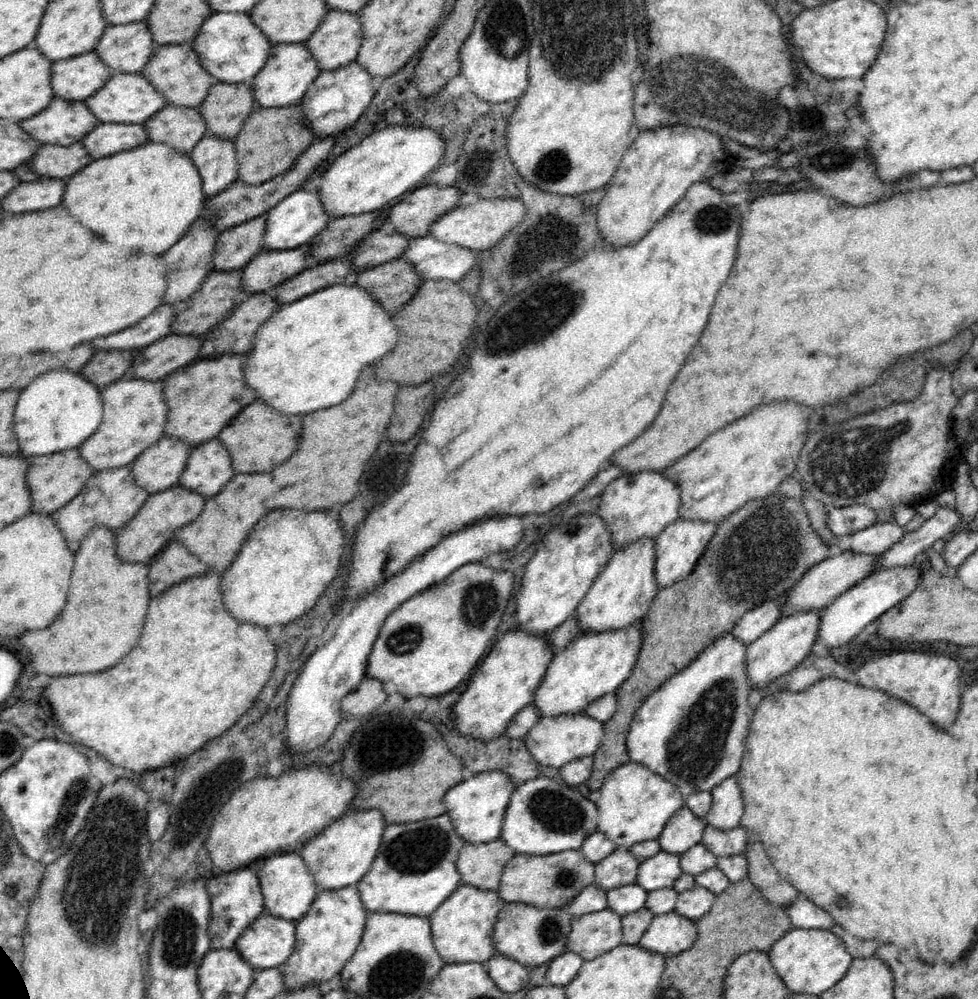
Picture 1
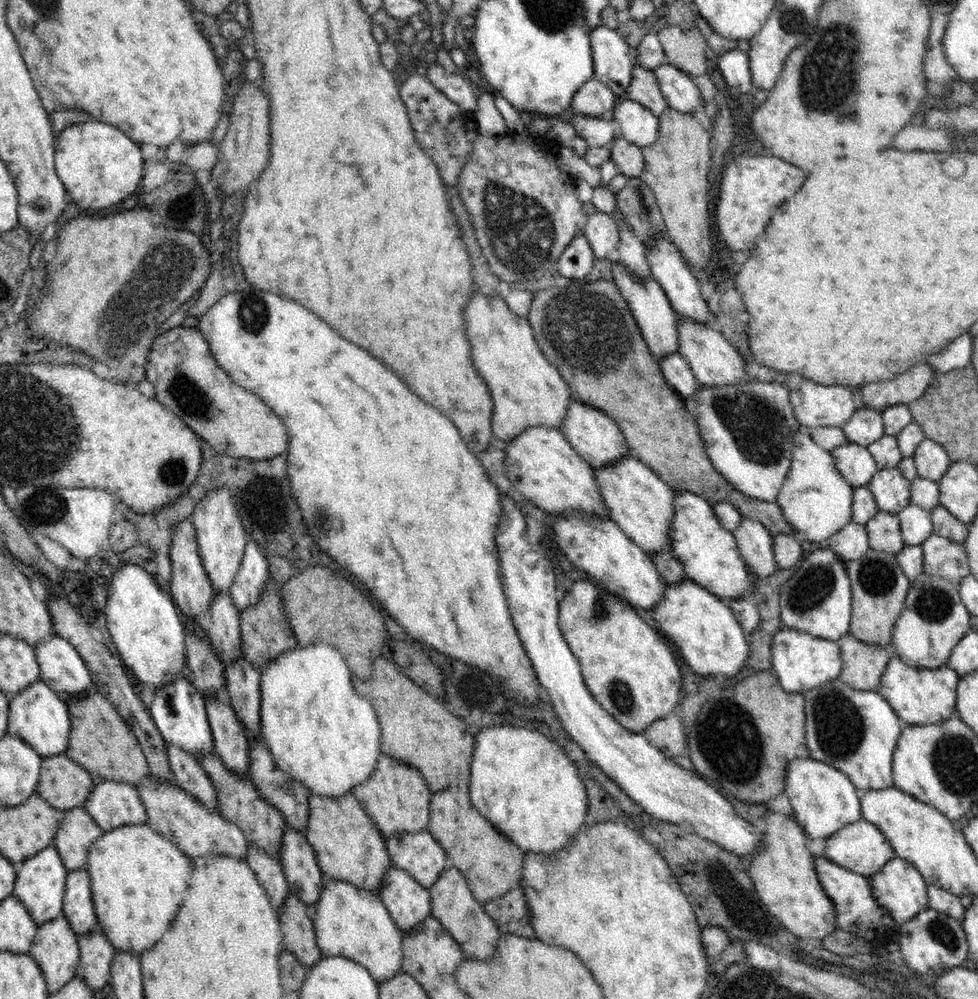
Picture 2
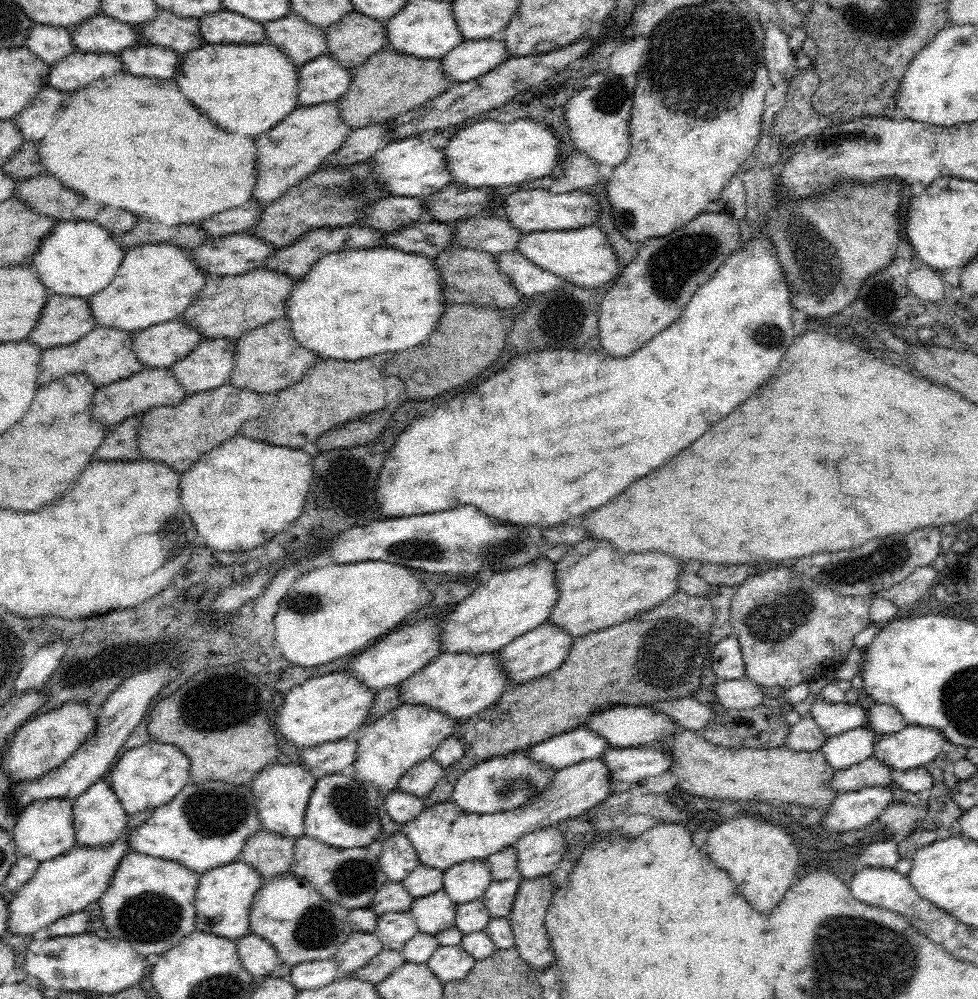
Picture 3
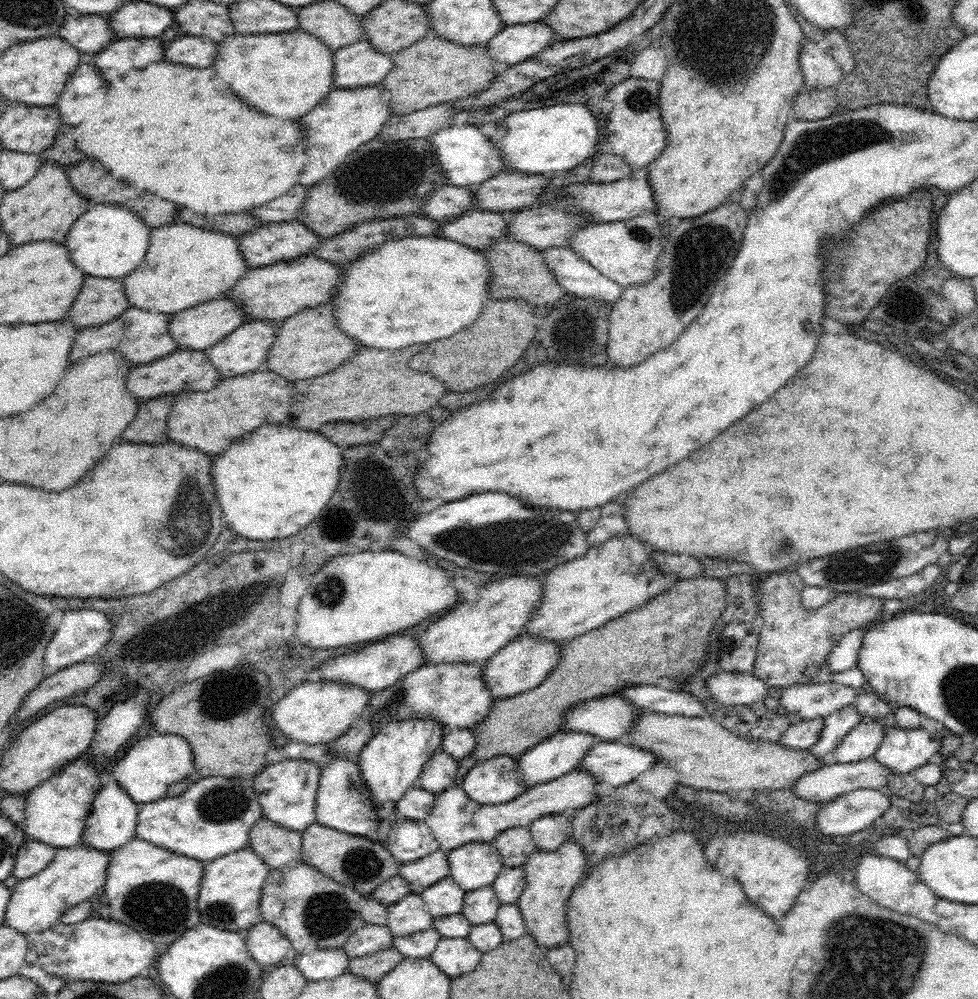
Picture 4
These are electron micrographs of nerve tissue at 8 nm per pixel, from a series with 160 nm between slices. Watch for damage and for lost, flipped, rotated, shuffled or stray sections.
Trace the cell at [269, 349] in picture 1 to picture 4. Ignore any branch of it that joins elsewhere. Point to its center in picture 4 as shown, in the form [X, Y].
[414, 291]

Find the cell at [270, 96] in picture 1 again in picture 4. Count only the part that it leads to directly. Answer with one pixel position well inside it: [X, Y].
[466, 13]

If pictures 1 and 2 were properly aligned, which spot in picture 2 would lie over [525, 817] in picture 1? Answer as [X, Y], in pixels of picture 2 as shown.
[815, 607]

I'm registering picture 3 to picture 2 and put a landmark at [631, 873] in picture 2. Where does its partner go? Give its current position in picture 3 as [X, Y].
[124, 574]

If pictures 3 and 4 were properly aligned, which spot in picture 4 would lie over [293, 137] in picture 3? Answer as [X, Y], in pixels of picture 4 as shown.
[315, 125]

